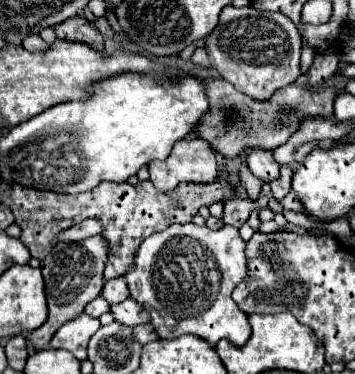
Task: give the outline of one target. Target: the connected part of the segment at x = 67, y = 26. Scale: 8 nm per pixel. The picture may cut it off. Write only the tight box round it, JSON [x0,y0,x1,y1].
[55,17,103,51]

